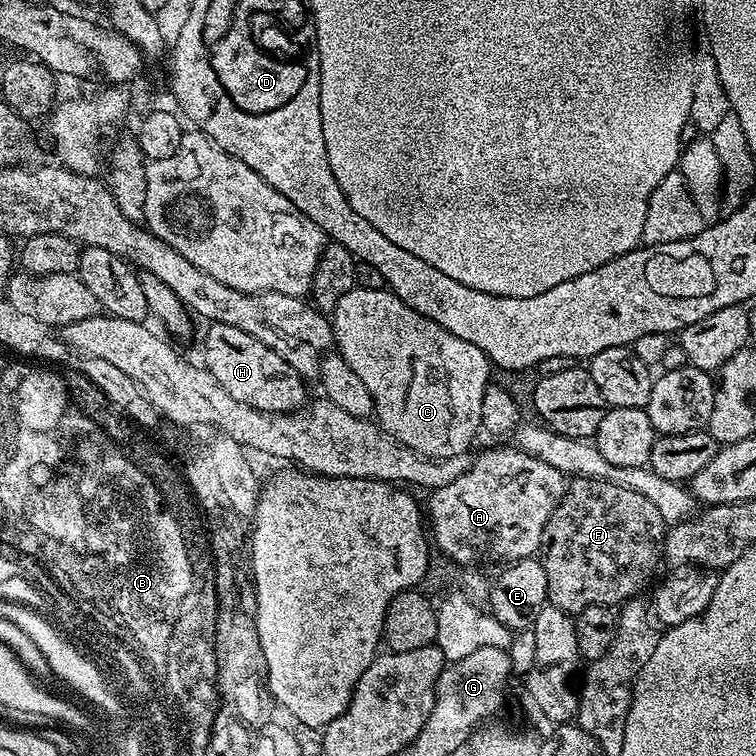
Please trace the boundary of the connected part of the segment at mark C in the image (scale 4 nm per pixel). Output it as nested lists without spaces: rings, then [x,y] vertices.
[[[357,286],[350,289],[338,298],[330,319],[335,351],[350,362],[350,370],[366,382],[375,419],[384,431],[395,440],[401,440],[406,447],[422,450],[430,460],[445,460],[469,451],[467,448],[476,432],[481,431],[482,400],[490,385],[490,361],[486,353],[478,350],[478,346],[470,346],[470,342],[462,342],[462,338],[450,334],[450,330],[438,326],[438,322],[430,322],[430,318],[418,314],[418,310],[410,310],[410,306],[387,287],[370,290]]]

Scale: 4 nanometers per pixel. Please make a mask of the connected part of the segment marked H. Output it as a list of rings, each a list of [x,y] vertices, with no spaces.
[[[209,323],[207,328],[202,364],[210,375],[218,378],[222,390],[238,398],[238,402],[246,402],[246,406],[254,406],[254,410],[263,412],[295,412],[304,407],[306,381],[286,358],[282,358],[282,354],[234,326]]]

